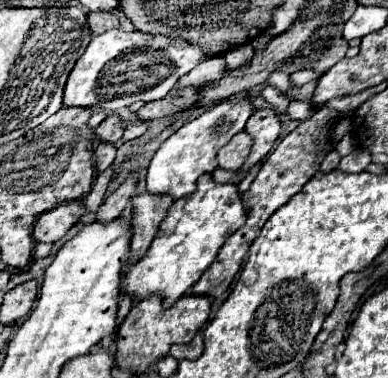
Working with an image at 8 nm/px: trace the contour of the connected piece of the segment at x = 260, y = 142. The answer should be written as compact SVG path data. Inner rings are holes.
M260 108L250 116L250 122L246 122L246 130L252 134L254 146L252 146L252 152L250 152L246 164L242 166L238 178L232 180L234 184L238 184L244 178L244 174L272 150L274 142L280 136L280 118L272 108Z

